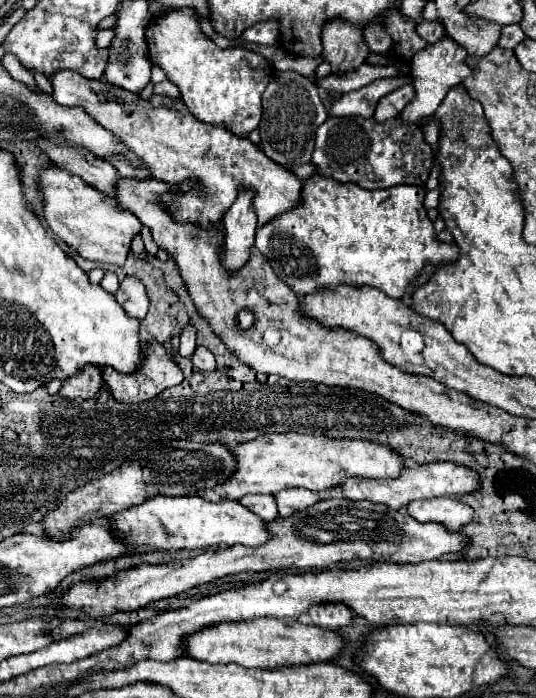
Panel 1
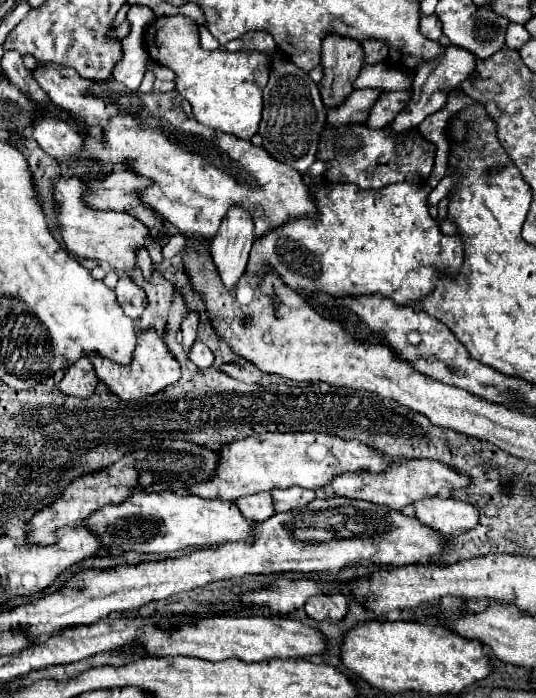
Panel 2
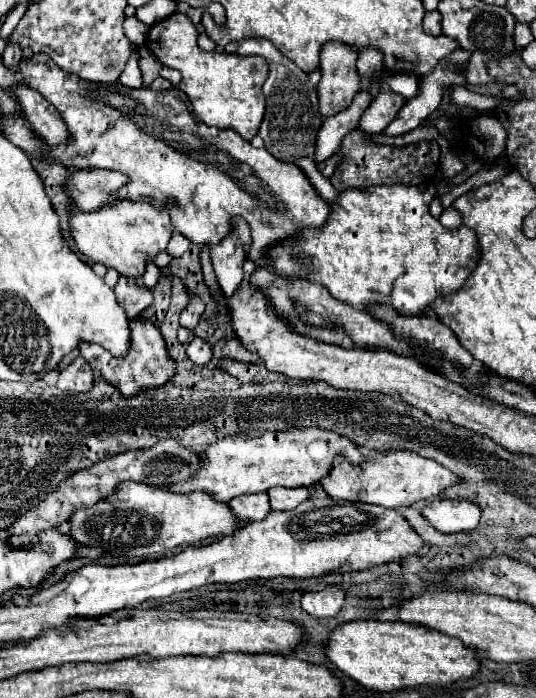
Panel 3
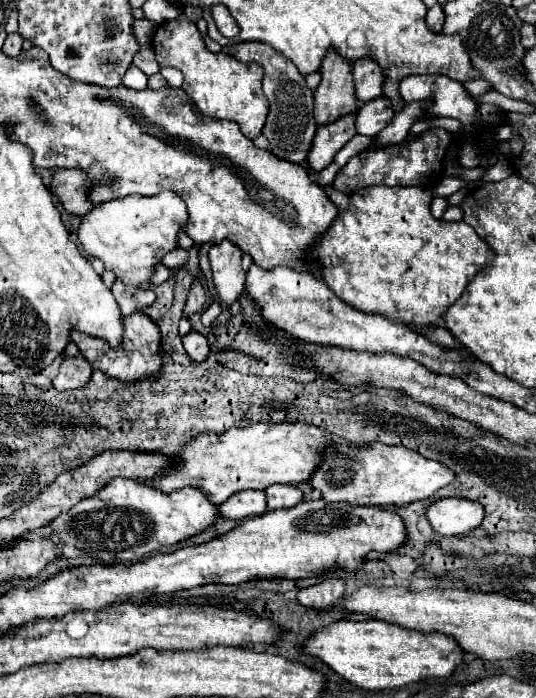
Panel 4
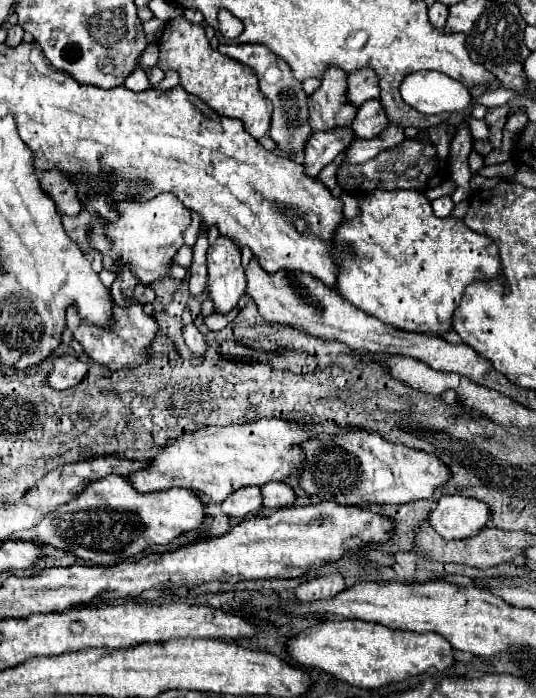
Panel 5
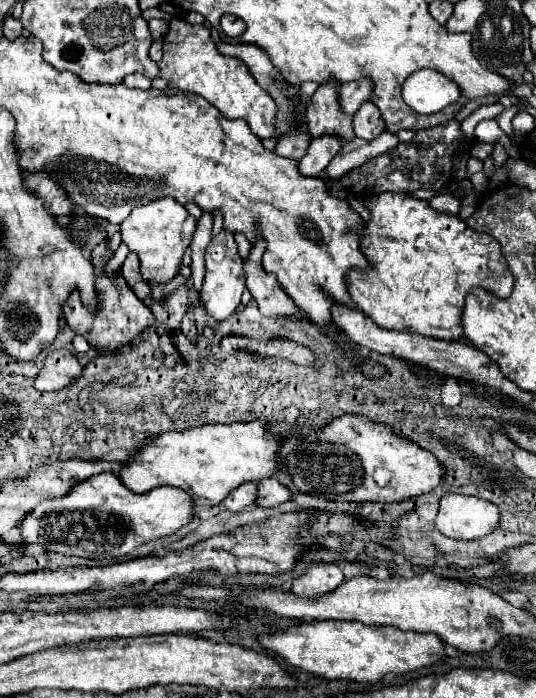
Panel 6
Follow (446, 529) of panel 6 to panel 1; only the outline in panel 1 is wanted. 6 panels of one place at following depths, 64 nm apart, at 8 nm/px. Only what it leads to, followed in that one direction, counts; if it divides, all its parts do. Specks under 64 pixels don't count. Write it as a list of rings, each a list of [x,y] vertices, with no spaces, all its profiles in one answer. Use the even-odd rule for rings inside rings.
[[[434,498],[434,500],[416,500],[406,506],[408,514],[418,522],[438,522],[450,530],[460,530],[472,520],[472,508],[462,504],[456,498]]]

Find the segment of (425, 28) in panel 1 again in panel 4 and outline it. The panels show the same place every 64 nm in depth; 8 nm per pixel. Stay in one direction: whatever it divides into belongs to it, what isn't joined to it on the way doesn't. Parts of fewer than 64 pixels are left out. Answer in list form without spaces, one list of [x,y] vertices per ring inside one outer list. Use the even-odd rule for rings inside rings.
[[[436,4],[428,10],[426,14],[426,26],[432,30],[432,32],[440,32],[442,30],[442,22],[444,22],[444,12],[442,12],[442,6]]]

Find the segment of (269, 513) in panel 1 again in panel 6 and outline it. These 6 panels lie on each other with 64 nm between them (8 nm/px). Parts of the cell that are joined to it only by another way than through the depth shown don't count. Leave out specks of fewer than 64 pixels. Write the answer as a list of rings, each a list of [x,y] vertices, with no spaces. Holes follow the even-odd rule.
[[[248,482],[238,486],[236,490],[232,490],[232,494],[226,496],[226,500],[222,502],[222,508],[228,512],[242,512],[244,508],[252,506],[256,502],[256,484]]]

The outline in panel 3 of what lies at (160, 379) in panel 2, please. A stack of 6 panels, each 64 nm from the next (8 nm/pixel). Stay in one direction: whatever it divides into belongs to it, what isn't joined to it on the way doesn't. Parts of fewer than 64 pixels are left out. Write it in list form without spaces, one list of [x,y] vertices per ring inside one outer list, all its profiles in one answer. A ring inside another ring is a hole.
[[[132,320],[130,328],[132,328],[132,344],[130,344],[128,354],[122,358],[110,356],[108,350],[100,348],[98,344],[86,344],[86,342],[80,344],[80,354],[90,362],[90,366],[104,380],[108,380],[112,386],[116,386],[120,390],[120,394],[126,398],[136,396],[144,390],[160,388],[176,374],[176,362],[168,356],[166,342],[164,342],[160,330],[152,322],[138,322],[138,320]]]

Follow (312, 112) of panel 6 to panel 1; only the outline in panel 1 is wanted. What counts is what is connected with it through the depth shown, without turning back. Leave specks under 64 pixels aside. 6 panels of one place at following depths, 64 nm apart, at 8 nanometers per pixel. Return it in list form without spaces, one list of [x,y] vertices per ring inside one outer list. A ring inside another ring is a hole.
[[[340,16],[328,20],[322,28],[324,60],[330,62],[334,74],[342,74],[358,68],[368,58],[368,46],[364,44],[362,30]]]

